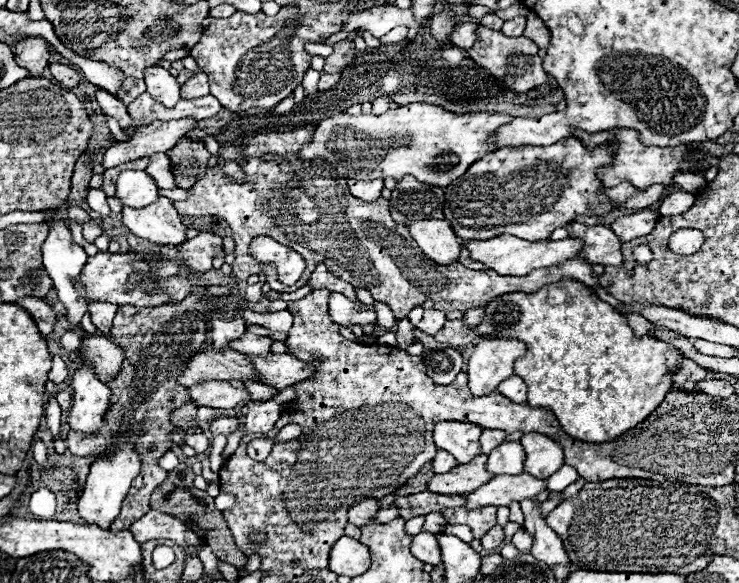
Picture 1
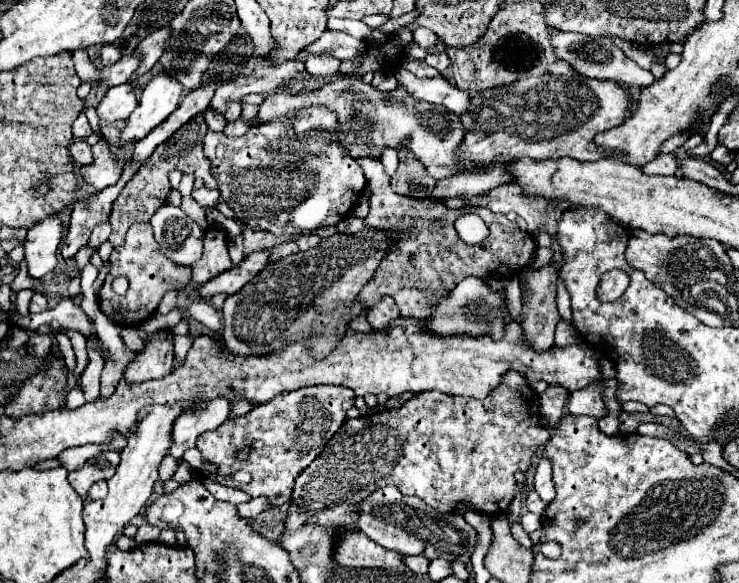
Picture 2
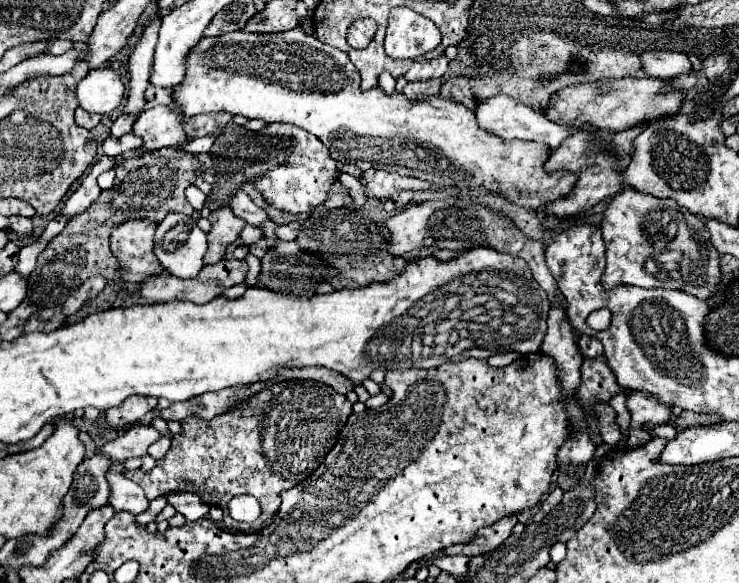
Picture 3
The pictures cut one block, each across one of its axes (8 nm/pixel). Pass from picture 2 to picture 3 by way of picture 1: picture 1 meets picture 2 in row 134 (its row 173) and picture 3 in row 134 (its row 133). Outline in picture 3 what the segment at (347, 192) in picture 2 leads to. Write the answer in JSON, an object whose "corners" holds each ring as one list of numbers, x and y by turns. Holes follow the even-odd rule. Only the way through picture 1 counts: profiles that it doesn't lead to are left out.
{"corners":[[270,124,262,130,262,134,278,136,278,134,292,134,292,154,290,158,276,170,266,172,264,176,256,178,254,184,264,194,264,198,274,204,280,210,298,214,298,212,310,212,314,206,322,204,326,200,326,194,330,192,330,186,334,178,338,176,338,162,330,156,328,148,310,132,304,132,302,128,296,128,292,124]]}

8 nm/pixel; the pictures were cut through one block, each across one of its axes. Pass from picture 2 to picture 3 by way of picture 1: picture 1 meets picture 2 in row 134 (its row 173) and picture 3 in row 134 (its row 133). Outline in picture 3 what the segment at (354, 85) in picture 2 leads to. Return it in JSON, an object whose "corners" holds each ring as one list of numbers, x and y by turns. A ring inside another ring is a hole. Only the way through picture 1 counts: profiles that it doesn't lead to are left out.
{"corners":[[302,28,274,34,250,34,238,30,214,38,204,36,188,52,184,80,172,88,172,98,188,118,224,110,266,122,288,122,318,136,328,146,332,158,342,164,354,164,360,170,384,168,400,176,414,176,446,188,478,188,484,184,486,190,504,192,512,202,526,208,544,208,550,200,568,194,576,182,576,174,570,172,556,172,552,176,544,172,544,162,550,152,548,148,524,140,504,140,482,130,476,114,458,102,440,96,414,102,398,92,388,96,382,88,362,92,358,72,346,52,322,44]]}

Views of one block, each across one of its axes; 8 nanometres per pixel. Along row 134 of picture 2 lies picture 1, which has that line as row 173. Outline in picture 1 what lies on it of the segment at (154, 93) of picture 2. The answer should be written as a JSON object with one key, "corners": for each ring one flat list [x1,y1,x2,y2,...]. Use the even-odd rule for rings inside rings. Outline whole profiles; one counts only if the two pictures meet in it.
{"corners":[[126,170,116,180,116,198,122,206,140,208,158,198,158,188,144,170]]}

